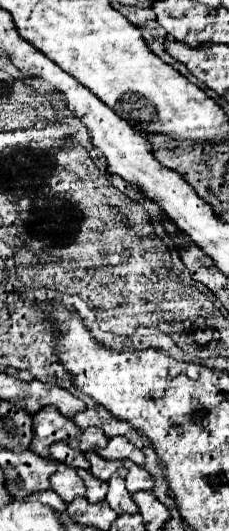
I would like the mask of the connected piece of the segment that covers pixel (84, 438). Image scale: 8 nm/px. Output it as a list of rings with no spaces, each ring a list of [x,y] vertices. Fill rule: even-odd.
[[[87,427],[87,429],[83,429],[81,437],[73,439],[69,445],[75,447],[75,449],[81,449],[81,451],[85,453],[85,451],[93,451],[97,445],[99,445],[99,447],[105,447],[105,445],[107,445],[107,437],[103,435],[101,429],[97,429],[97,427]]]

